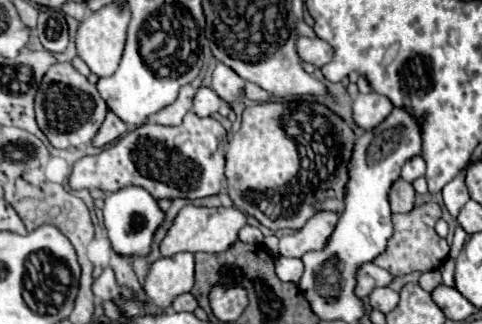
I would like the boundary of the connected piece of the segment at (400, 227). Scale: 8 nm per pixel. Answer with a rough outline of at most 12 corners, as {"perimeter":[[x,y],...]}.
{"perimeter":[[434,201],[392,215],[394,235],[372,263],[392,275],[430,271],[450,253]]}

